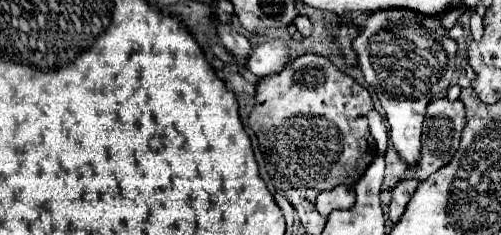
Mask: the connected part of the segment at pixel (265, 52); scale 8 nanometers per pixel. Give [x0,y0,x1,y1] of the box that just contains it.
[244,41,290,77]

